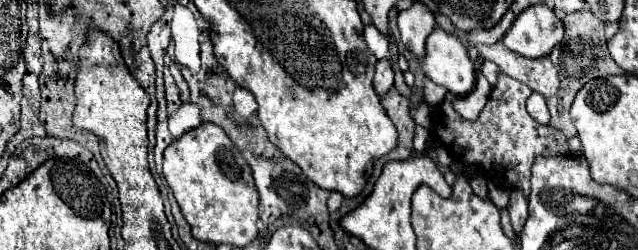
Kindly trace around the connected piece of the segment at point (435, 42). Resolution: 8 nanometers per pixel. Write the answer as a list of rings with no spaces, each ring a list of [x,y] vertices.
[[[436,28],[426,40],[426,56],[422,60],[426,76],[450,92],[462,96],[474,88],[476,70],[466,46],[452,34]]]

